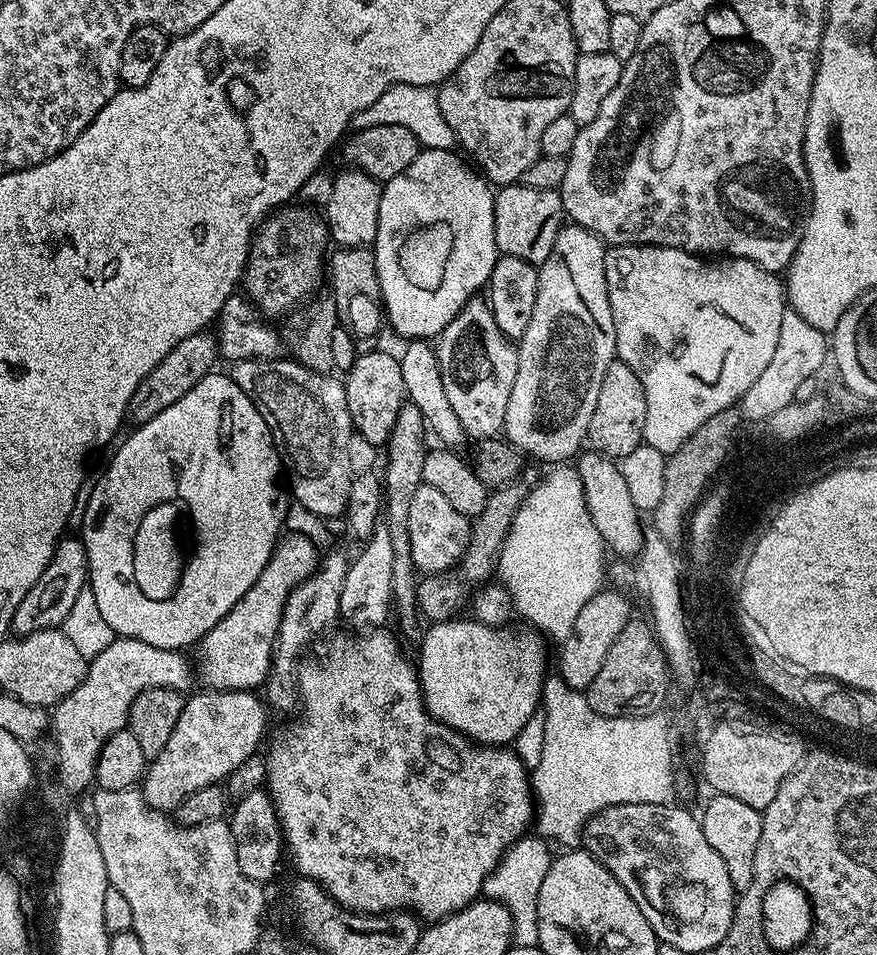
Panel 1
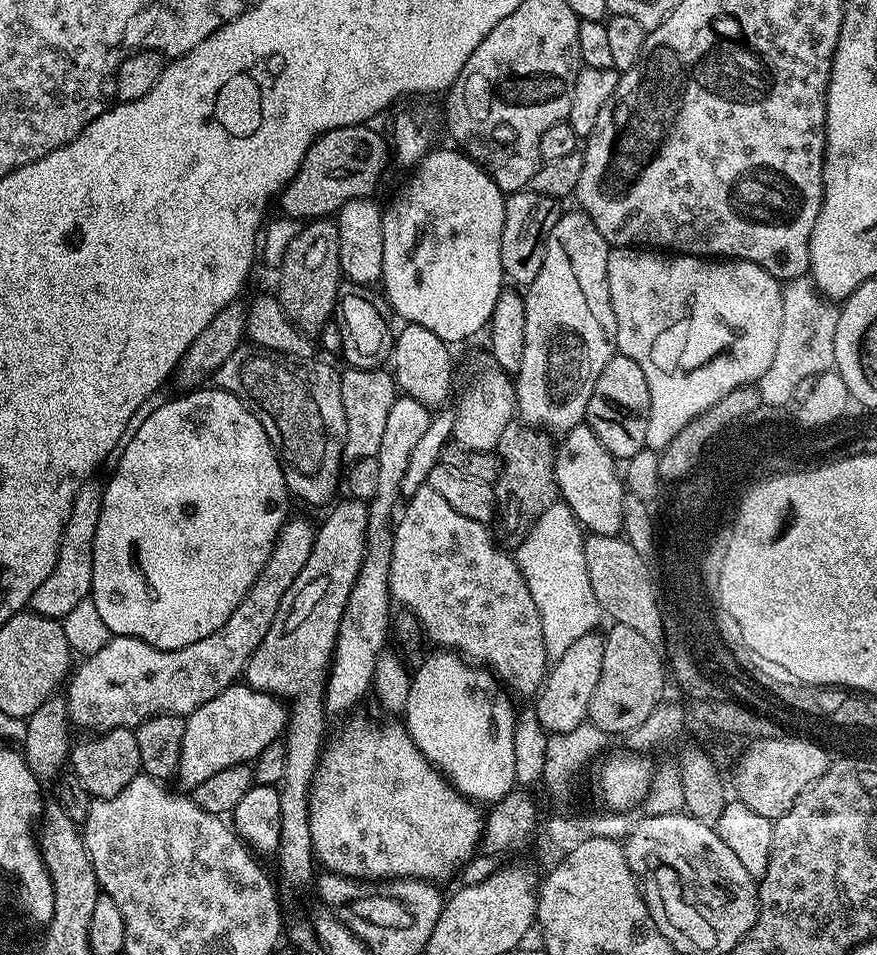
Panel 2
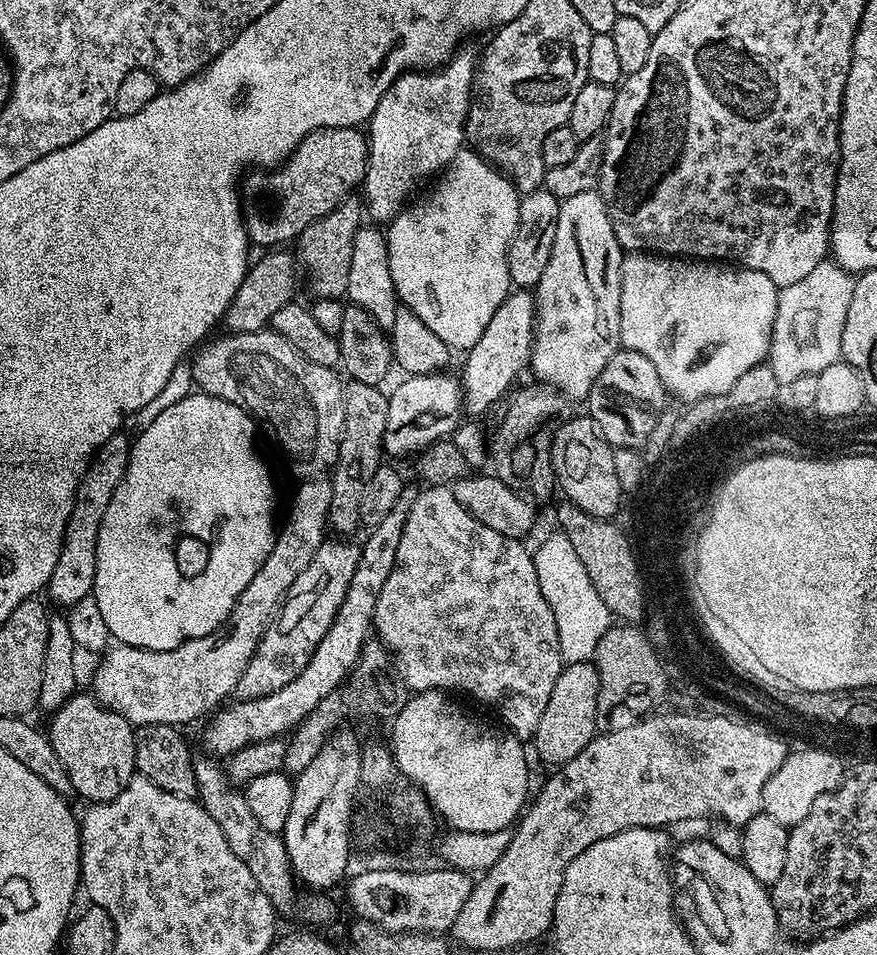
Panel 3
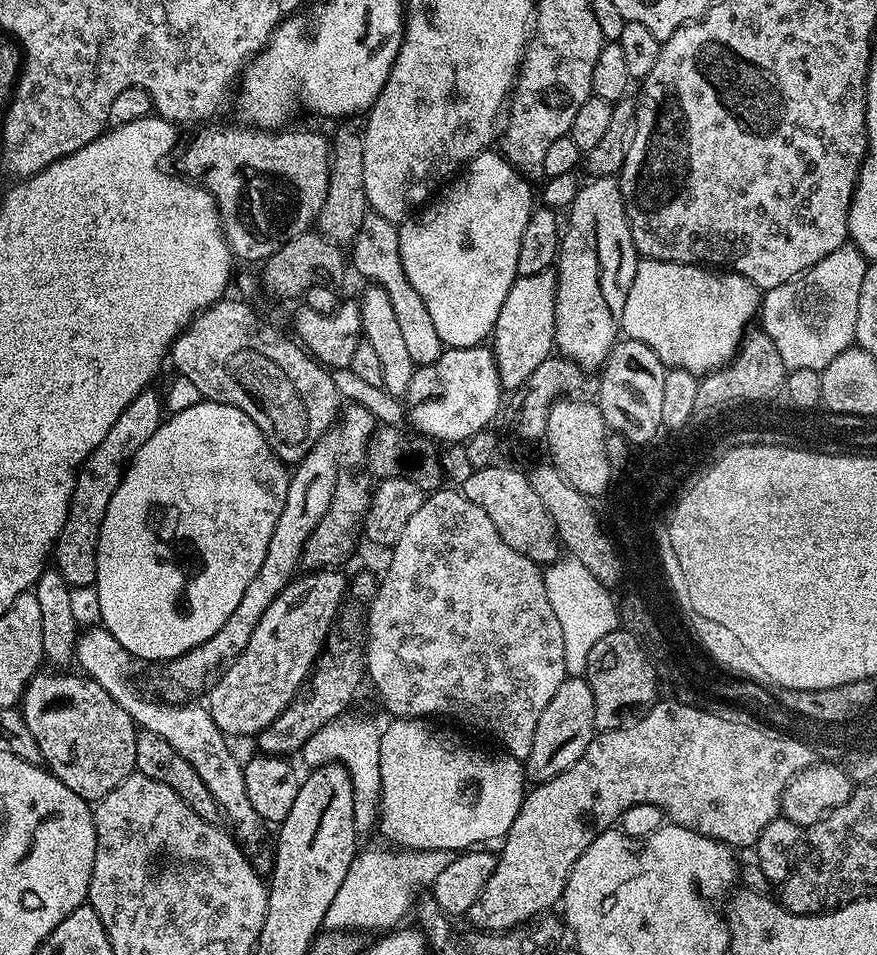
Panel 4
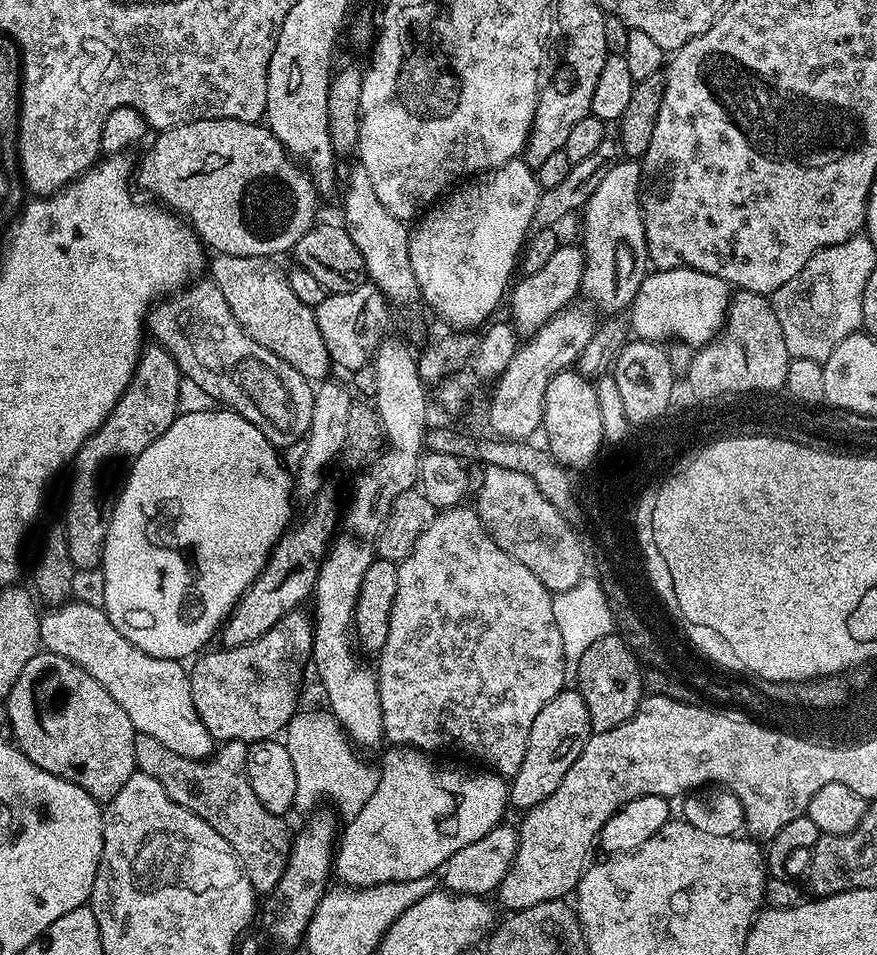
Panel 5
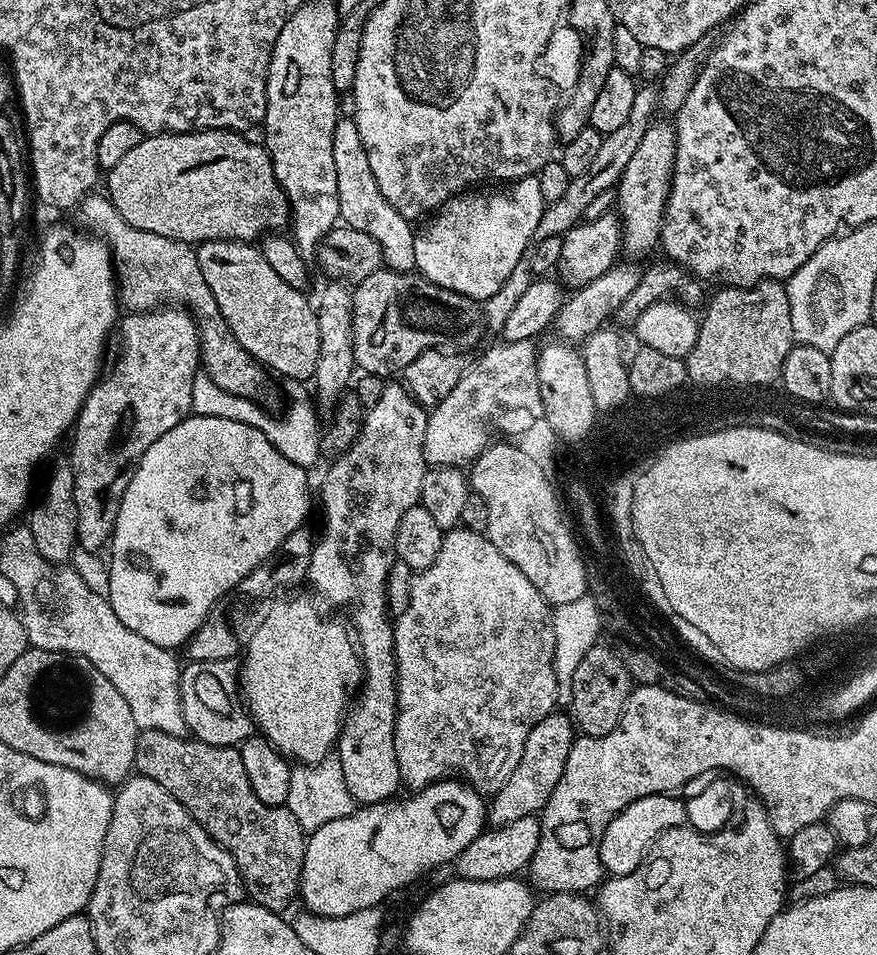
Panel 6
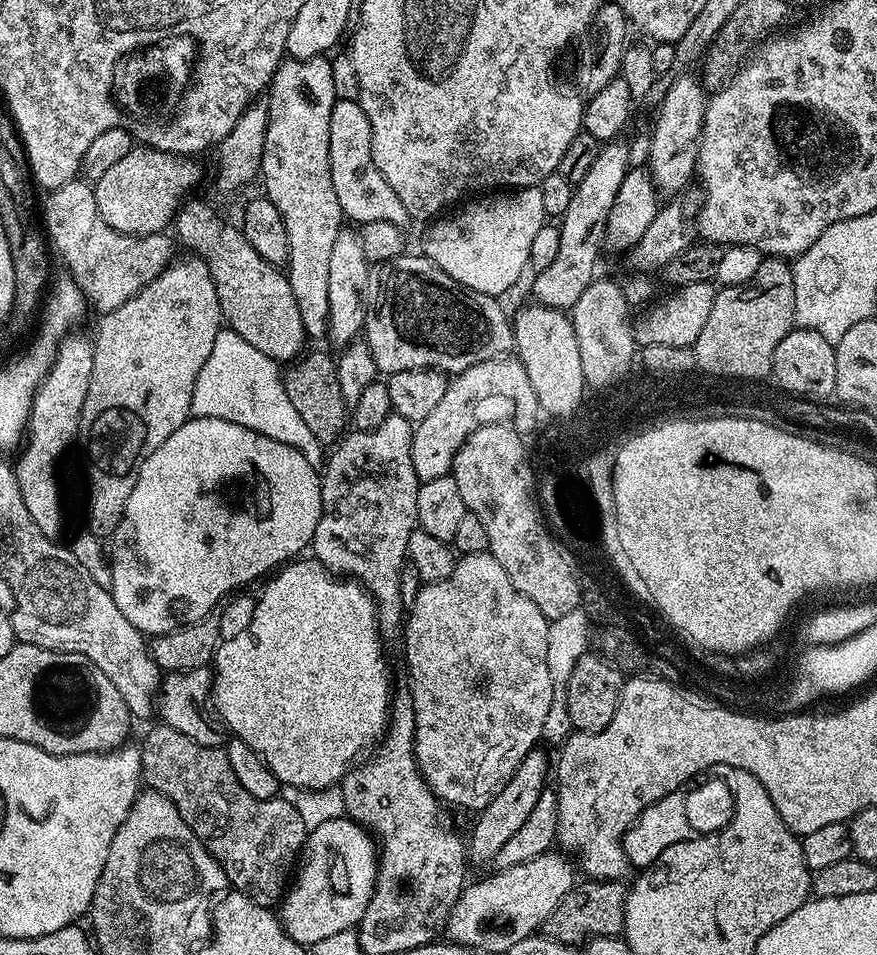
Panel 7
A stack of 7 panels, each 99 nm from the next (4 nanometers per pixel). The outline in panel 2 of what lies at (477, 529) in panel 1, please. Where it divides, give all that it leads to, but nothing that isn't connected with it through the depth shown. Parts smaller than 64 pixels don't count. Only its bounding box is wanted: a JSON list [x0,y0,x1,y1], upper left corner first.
[495,422,558,538]

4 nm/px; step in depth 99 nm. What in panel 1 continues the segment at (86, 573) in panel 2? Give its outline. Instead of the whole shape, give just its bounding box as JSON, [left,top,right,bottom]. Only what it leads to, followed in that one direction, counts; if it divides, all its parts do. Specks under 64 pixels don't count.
[11,538,88,636]

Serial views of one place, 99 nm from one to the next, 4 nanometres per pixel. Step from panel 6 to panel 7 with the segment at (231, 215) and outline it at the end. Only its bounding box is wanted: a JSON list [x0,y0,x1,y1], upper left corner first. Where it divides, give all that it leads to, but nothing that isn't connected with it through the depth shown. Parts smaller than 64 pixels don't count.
[94,146,200,236]

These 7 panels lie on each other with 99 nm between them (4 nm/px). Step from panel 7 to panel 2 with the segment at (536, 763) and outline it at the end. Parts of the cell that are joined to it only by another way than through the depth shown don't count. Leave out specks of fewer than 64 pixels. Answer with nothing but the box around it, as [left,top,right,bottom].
[534,632,604,734]

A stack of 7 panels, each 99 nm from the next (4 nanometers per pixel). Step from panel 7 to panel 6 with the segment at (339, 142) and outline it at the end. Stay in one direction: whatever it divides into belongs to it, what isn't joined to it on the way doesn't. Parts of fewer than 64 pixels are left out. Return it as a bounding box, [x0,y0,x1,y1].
[334,119,414,272]

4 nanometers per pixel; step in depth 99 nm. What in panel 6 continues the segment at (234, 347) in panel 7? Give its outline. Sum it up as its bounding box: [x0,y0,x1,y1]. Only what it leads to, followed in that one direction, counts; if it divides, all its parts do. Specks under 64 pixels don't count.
[192,374,322,470]

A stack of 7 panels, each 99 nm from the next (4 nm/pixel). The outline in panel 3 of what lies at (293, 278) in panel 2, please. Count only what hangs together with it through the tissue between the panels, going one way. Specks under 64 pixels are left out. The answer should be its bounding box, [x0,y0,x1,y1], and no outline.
[294,196,364,299]

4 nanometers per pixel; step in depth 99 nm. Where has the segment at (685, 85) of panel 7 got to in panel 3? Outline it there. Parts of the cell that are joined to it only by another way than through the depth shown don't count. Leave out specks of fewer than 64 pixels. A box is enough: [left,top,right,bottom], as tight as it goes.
[530,191,624,401]

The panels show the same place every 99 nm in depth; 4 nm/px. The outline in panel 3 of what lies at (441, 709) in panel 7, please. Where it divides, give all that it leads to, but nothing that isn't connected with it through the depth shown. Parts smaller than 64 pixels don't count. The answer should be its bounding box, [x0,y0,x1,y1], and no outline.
[372,486,562,742]

